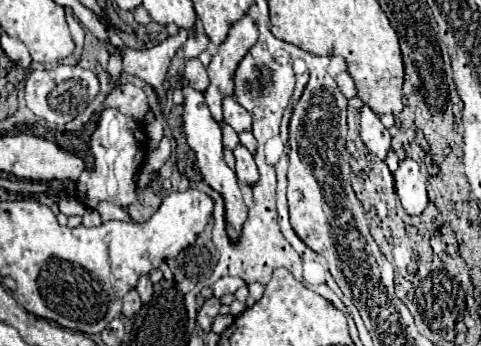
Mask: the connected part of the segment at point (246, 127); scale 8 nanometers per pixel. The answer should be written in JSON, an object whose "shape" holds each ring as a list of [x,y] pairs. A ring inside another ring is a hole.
{"shape":[[[232,95],[224,97],[224,101],[222,101],[222,111],[224,111],[224,123],[230,125],[236,133],[240,133],[240,131],[250,131],[250,127],[252,127],[252,117],[250,117],[250,113],[248,113],[244,107],[238,105],[238,101],[236,101]]]}

